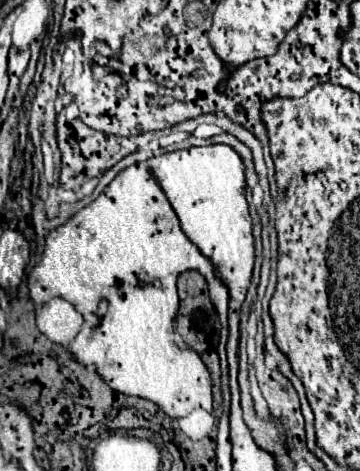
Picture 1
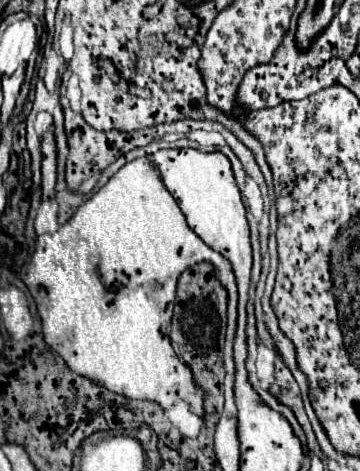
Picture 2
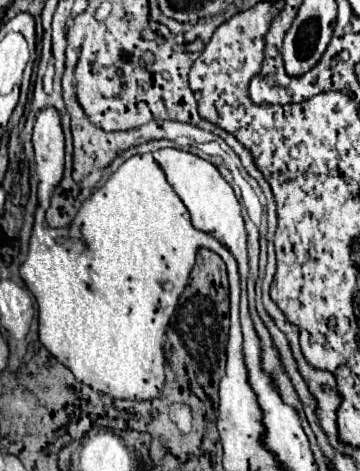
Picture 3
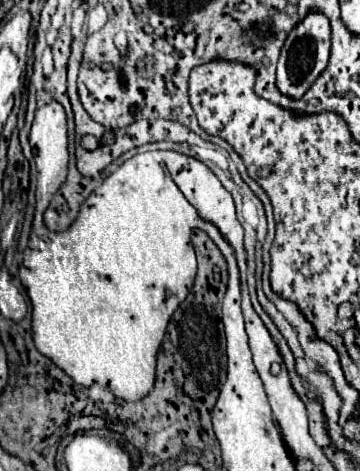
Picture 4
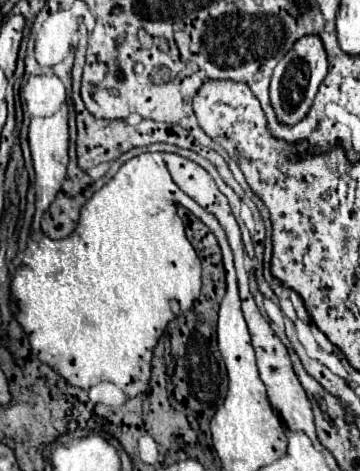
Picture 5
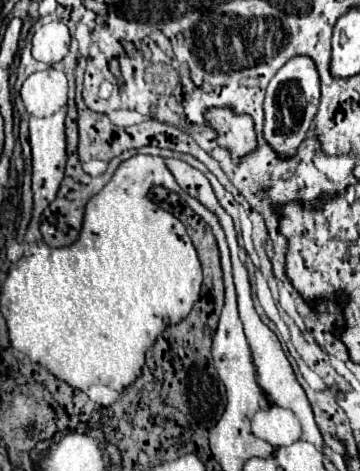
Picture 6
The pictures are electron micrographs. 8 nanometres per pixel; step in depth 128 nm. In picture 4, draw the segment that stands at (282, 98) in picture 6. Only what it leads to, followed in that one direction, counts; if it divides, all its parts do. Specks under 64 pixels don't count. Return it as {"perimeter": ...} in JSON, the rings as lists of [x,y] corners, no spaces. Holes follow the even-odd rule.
{"perimeter":[[[310,12],[300,24],[296,24],[296,28],[292,28],[292,32],[284,42],[276,72],[276,86],[280,88],[280,92],[292,98],[304,96],[304,92],[326,68],[328,54],[330,54],[330,20],[322,12]]]}

